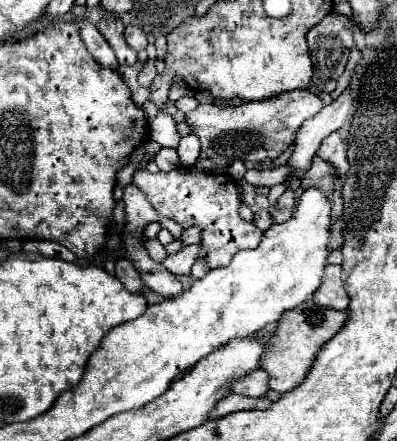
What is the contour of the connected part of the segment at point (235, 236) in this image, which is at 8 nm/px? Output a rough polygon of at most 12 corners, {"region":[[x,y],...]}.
{"region":[[149,172],[133,184],[161,216],[201,230],[199,258],[227,266],[261,230],[241,220],[229,174]]}

